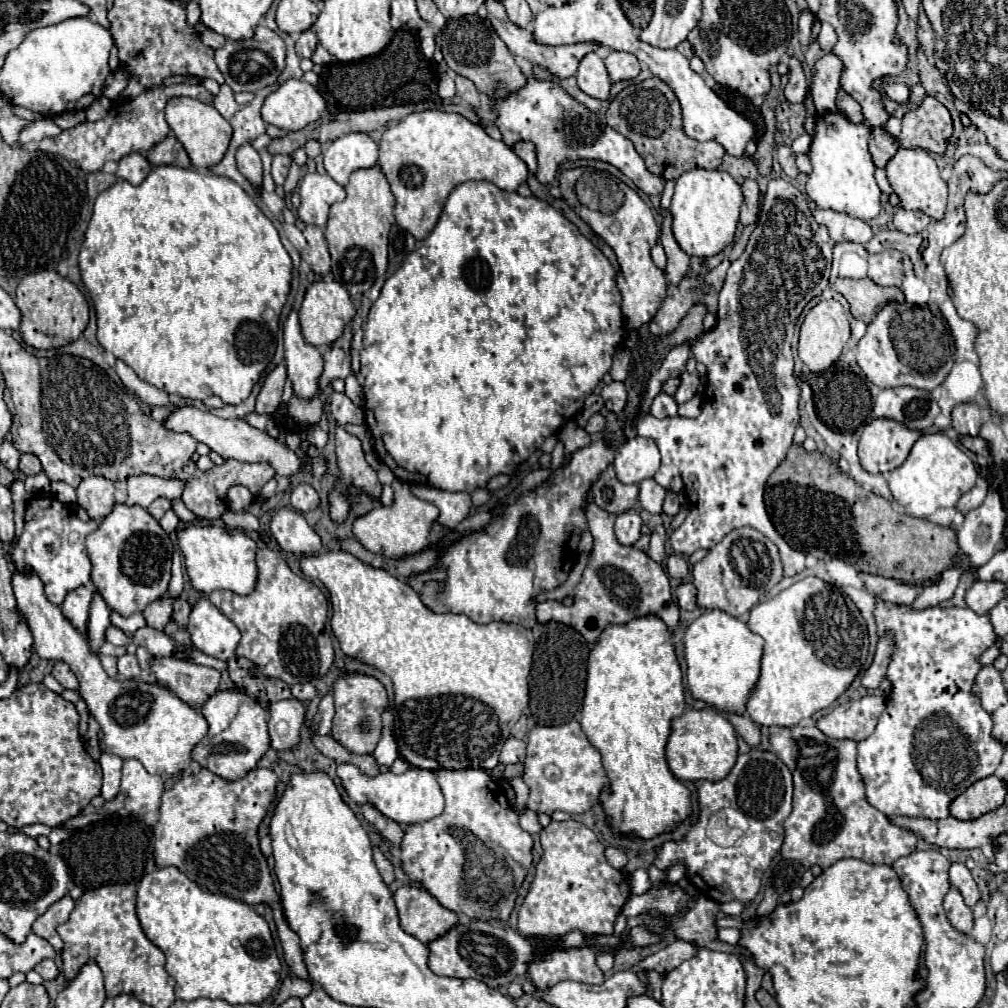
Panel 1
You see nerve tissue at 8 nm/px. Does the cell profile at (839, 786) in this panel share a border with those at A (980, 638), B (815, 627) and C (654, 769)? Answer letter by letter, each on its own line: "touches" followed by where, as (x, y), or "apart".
A: touches (865, 785)
B: touches (789, 727)
C: apart

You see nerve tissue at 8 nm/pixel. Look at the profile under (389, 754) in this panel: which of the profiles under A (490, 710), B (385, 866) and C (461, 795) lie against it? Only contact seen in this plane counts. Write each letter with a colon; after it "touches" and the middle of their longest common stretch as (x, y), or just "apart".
A: touches (396, 743)
B: apart
C: apart

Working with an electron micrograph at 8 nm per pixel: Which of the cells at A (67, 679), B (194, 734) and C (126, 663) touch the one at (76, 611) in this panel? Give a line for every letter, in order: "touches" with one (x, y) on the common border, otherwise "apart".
A: apart
B: touches (70, 621)
C: apart

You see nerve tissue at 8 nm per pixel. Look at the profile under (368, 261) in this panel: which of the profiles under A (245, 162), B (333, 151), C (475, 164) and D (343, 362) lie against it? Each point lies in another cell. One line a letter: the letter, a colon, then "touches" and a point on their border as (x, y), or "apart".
A: apart
B: touches (358, 169)
C: touches (390, 189)
D: apart

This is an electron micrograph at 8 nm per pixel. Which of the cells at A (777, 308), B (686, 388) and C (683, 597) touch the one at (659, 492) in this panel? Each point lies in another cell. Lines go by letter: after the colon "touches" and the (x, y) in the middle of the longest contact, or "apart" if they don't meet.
A: touches (659, 483)
B: apart
C: apart

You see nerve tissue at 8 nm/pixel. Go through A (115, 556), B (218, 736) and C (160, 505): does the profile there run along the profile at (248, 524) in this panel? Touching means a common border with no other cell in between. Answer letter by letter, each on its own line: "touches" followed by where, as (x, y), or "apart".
A: apart
B: apart
C: apart

